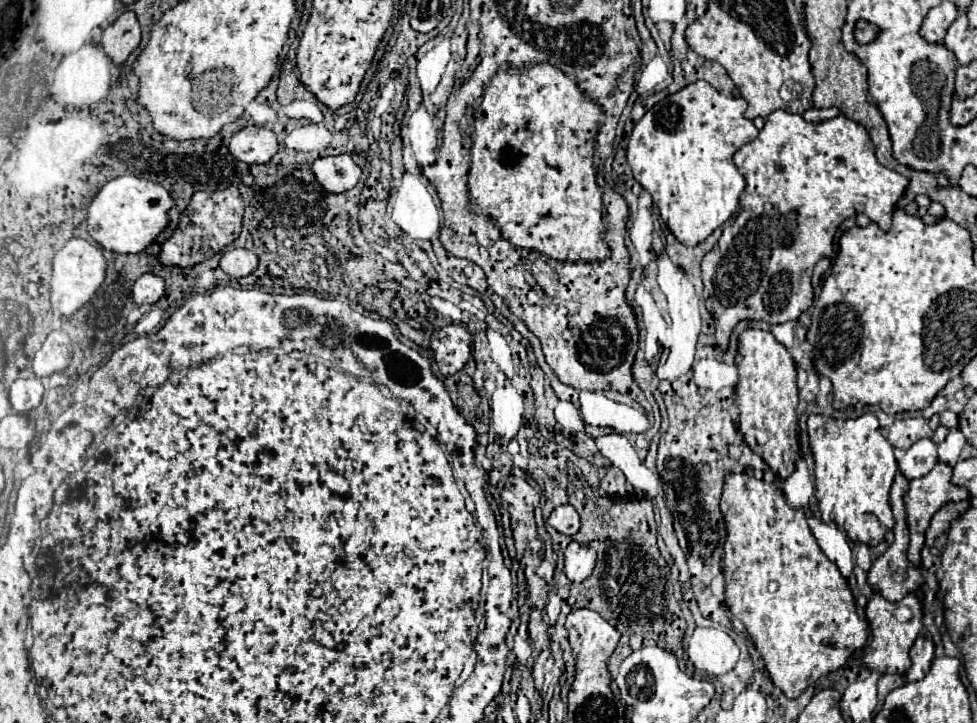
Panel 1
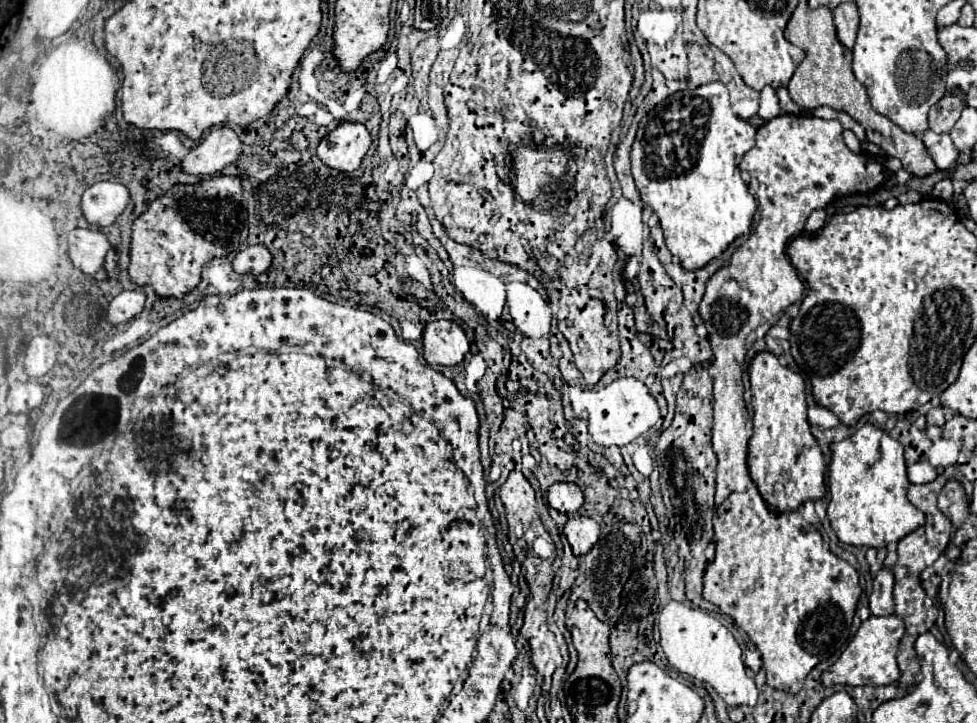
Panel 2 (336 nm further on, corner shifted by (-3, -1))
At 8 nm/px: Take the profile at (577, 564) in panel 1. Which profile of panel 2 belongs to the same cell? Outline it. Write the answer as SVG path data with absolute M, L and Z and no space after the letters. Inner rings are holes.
M573 516L573 518L567 520L563 532L565 532L565 536L567 536L567 540L569 540L571 548L573 548L573 554L583 556L597 542L599 524L589 516Z

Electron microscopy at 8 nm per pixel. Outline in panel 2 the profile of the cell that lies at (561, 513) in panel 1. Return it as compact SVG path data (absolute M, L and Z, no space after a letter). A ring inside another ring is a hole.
M555 482L553 486L549 486L547 500L549 506L555 508L557 512L573 514L583 506L583 492L573 482Z

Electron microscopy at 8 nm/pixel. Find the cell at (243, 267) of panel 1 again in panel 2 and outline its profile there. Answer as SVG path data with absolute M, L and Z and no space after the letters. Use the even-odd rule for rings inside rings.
M247 246L233 260L237 274L261 274L271 266L271 252L265 246Z

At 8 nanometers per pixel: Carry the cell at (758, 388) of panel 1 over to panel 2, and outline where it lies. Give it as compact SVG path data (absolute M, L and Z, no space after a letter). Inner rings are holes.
M761 352L749 366L753 436L749 438L747 466L761 498L775 514L797 510L807 500L825 496L825 460L807 422L805 382L797 372L781 366L779 360Z

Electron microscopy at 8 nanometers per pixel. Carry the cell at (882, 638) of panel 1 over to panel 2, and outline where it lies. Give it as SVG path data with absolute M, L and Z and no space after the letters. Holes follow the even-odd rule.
M871 616L859 626L853 640L845 648L845 652L837 658L837 662L821 674L821 684L823 686L833 686L833 684L887 686L897 682L901 678L901 670L897 666L895 656L897 656L897 648L903 632L905 632L903 620L897 616L887 616L887 618Z

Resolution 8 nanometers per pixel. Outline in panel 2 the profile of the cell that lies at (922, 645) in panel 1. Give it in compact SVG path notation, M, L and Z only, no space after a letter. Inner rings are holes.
M937 476L933 482L927 482L927 484L911 484L909 488L909 502L913 506L917 506L925 516L927 516L927 524L917 528L915 532L907 534L905 538L899 540L899 548L897 548L897 564L893 568L893 574L895 574L895 590L893 590L893 600L895 600L895 616L899 616L905 624L905 634L899 642L899 652L897 652L897 662L899 662L899 668L903 672L903 676L899 678L899 686L903 688L909 688L915 684L917 680L917 674L921 670L919 662L917 662L917 654L915 654L915 638L923 632L927 632L931 626L935 624L935 621L939 614L939 608L934 605L932 599L927 596L925 590L921 588L921 582L919 582L919 576L921 572L931 566L939 556L941 552L945 552L947 544L949 544L949 538L951 538L951 522L949 518L937 508L937 494L939 490L943 488L947 480L943 476Z

